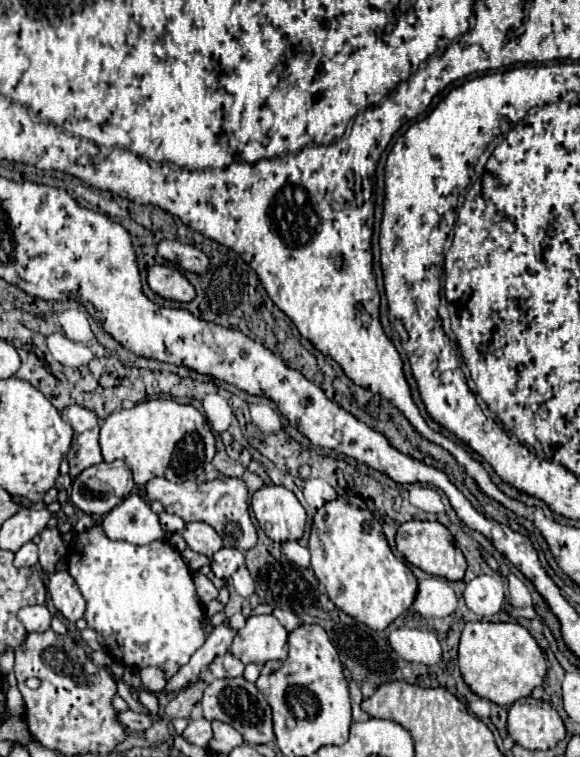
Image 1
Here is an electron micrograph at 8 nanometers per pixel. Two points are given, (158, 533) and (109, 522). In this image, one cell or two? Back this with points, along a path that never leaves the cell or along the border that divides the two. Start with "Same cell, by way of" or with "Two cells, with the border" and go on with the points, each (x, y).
Same cell, by way of (134, 532)

